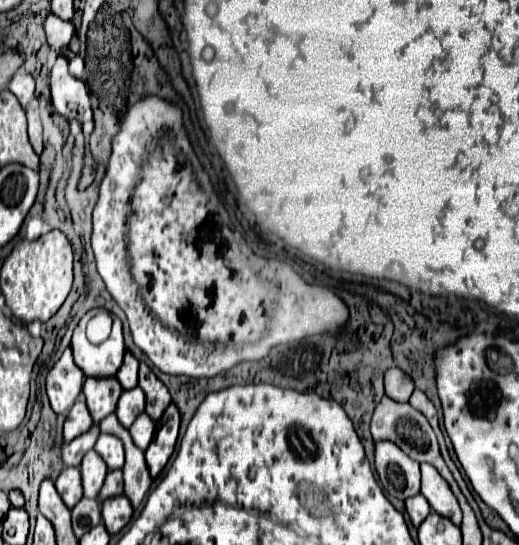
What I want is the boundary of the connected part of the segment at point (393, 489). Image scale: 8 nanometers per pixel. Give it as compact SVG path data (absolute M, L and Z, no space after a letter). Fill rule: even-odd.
M374 442L374 468L386 494L406 500L420 492L420 466L394 442Z

